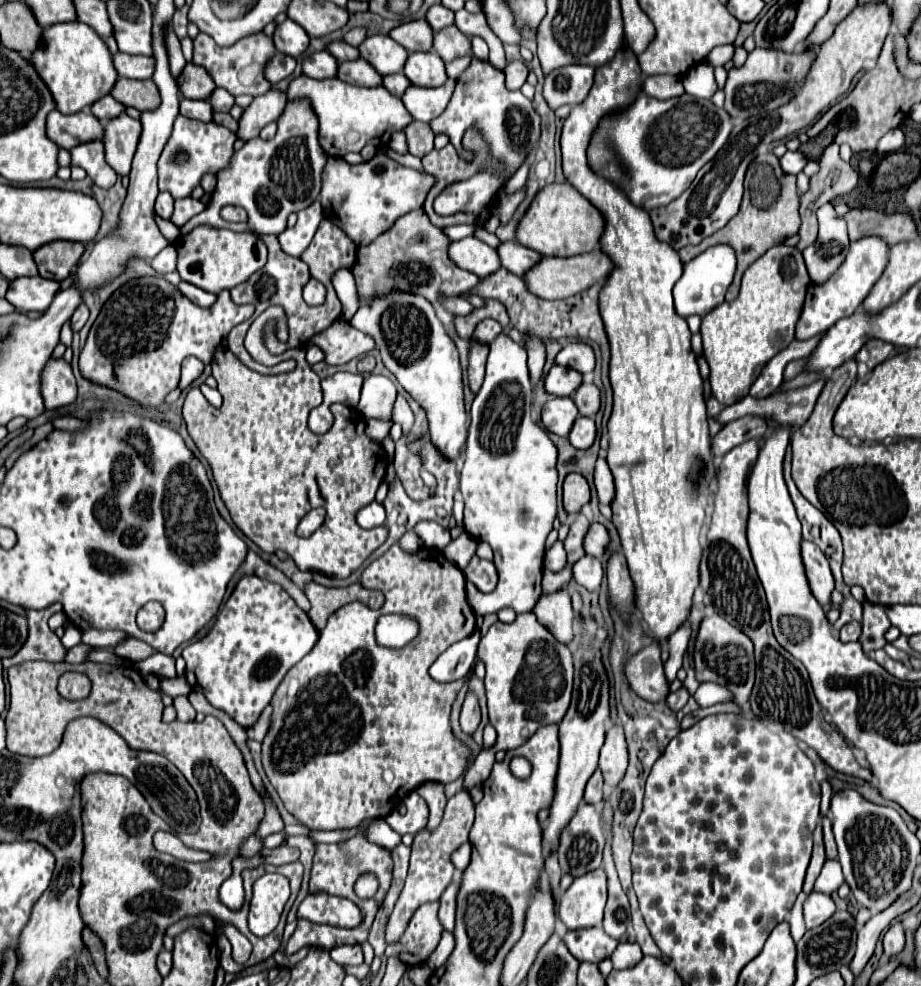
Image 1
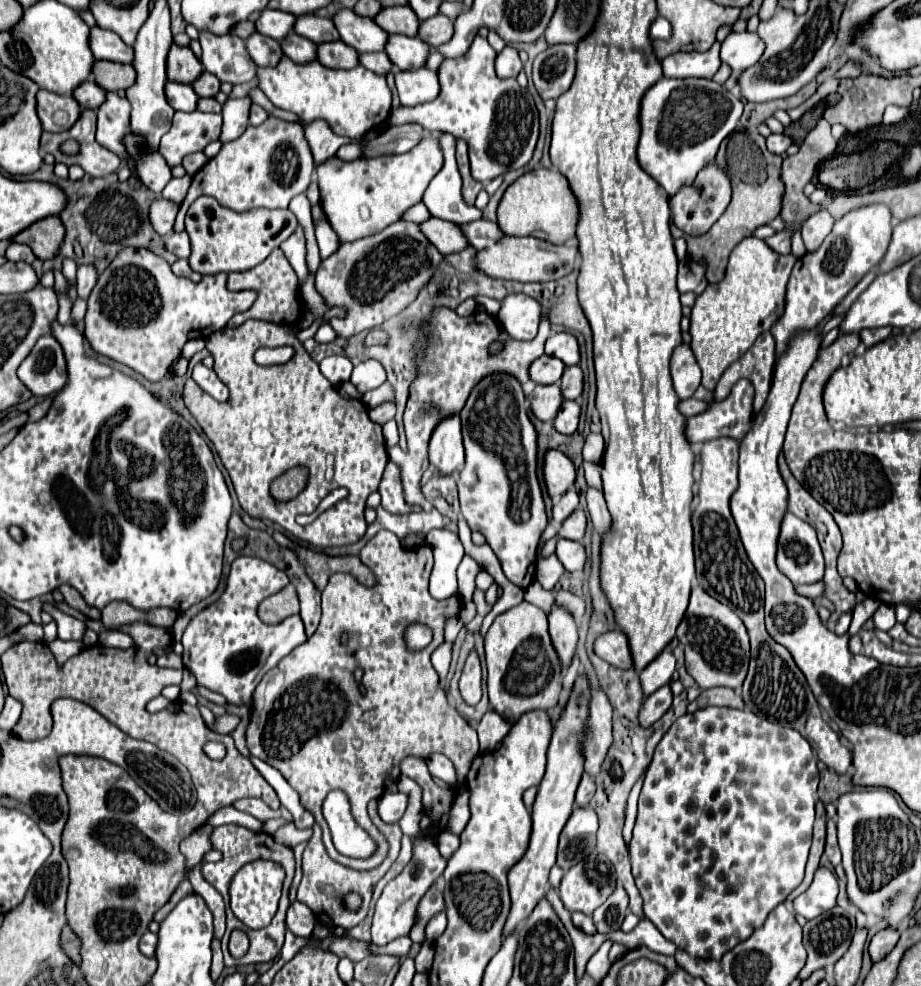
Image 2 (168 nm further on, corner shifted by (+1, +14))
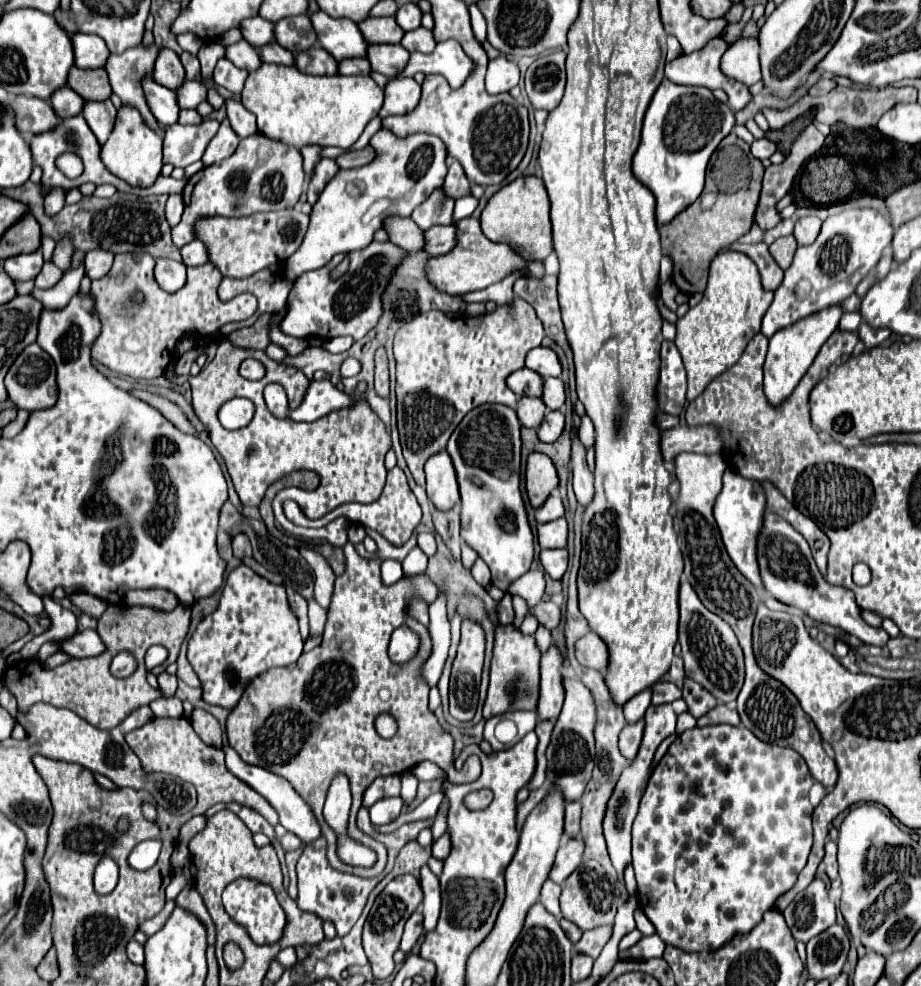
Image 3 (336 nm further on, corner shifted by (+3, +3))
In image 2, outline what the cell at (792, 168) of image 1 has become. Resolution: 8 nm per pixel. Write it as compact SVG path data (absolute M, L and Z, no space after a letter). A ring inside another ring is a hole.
M770 134L766 138L766 148L774 154L784 154L790 144L792 144L792 140L786 134Z

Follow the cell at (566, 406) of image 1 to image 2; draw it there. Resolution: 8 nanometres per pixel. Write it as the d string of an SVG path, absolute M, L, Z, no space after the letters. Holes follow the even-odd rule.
M558 384L552 386L536 386L530 398L530 408L536 418L544 422L552 422L554 414L558 414L558 408L562 404L562 394L558 392Z

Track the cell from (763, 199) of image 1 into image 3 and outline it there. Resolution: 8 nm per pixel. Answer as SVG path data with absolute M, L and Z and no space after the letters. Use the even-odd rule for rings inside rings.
M730 133L716 149L716 159L712 161L710 175L718 187L714 205L704 207L700 197L696 203L692 203L692 207L680 211L680 215L676 215L670 223L660 225L662 253L674 259L672 279L678 285L678 289L688 295L704 291L708 283L708 267L712 259L724 247L728 247L730 243L746 235L746 231L754 225L754 215L762 191L764 165L756 157L752 157L748 143L744 143L740 137Z

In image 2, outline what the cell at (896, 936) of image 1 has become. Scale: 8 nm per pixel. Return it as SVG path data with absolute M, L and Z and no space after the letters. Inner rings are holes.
M880 930L880 932L870 940L870 944L868 944L868 954L870 954L872 962L880 962L880 960L884 960L884 958L892 952L892 948L896 946L898 936L900 936L900 932Z

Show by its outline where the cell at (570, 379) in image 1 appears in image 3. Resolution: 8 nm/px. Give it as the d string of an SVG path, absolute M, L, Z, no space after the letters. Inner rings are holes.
M528 369L514 371L506 383L518 397L524 397L524 395L540 397L544 391L542 375L536 375L536 371L528 371Z

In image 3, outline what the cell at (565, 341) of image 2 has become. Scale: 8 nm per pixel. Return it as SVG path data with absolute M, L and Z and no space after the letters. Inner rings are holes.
M536 347L526 357L526 367L540 373L542 377L560 377L562 375L562 363L550 347Z

